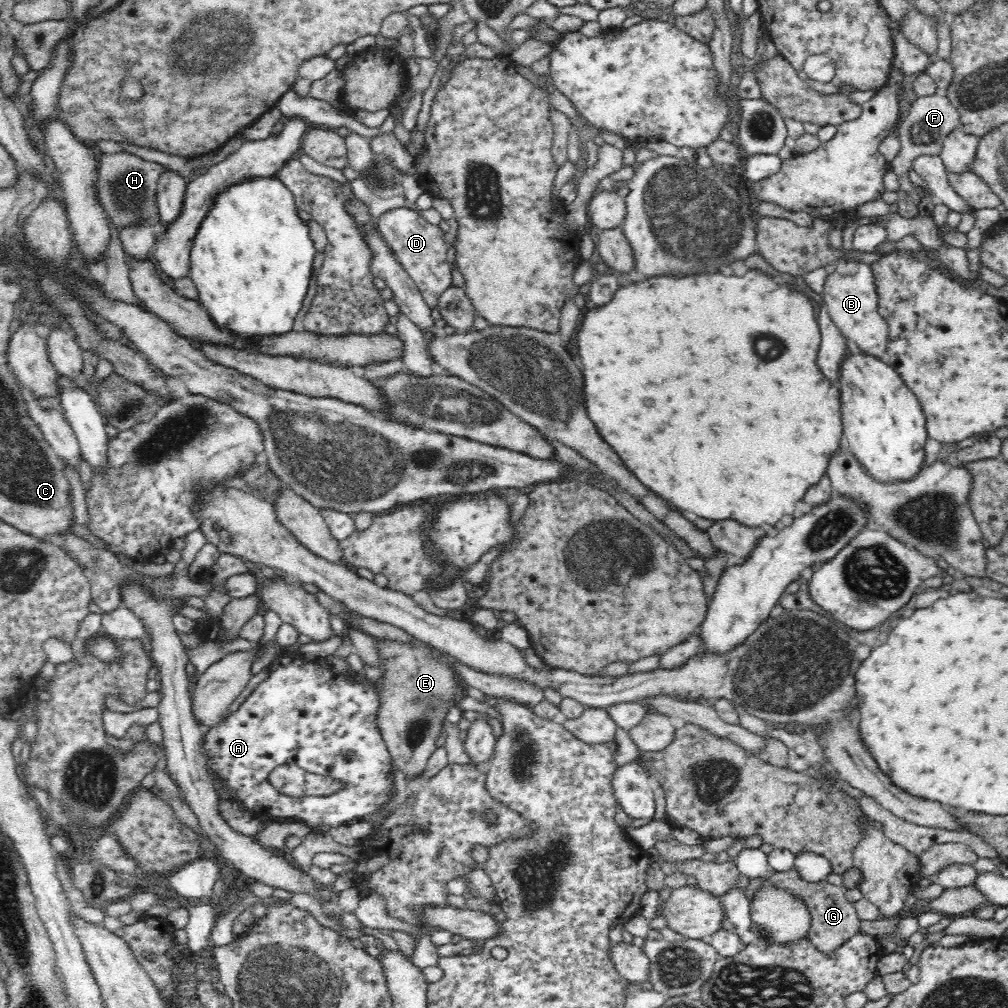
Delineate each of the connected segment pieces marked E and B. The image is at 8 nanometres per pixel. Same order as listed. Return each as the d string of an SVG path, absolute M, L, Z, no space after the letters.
M378 639L377 649L380 651L382 659L386 659L384 676L382 676L382 680L378 680L382 692L379 694L380 708L377 712L377 728L380 729L381 737L384 739L391 759L396 763L396 767L400 767L400 771L409 777L426 770L428 759L437 749L436 740L442 732L448 704L454 698L454 694L460 692L460 686L458 686L458 680L454 678L454 672L446 664L436 662L434 658L431 658L431 650L421 641L408 645L408 643Z
M838 261L828 269L828 278L824 285L823 300L826 302L830 317L841 330L845 338L854 340L860 350L876 358L885 356L889 341L889 328L879 314L878 295L876 295L875 274L872 265Z

